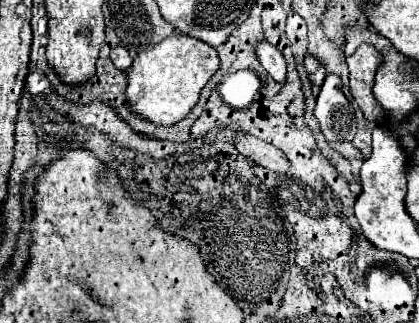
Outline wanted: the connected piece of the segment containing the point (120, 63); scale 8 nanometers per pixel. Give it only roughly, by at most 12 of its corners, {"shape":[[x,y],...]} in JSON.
{"shape":[[125,46],[111,50],[111,60],[119,70],[129,70],[133,58]]}

